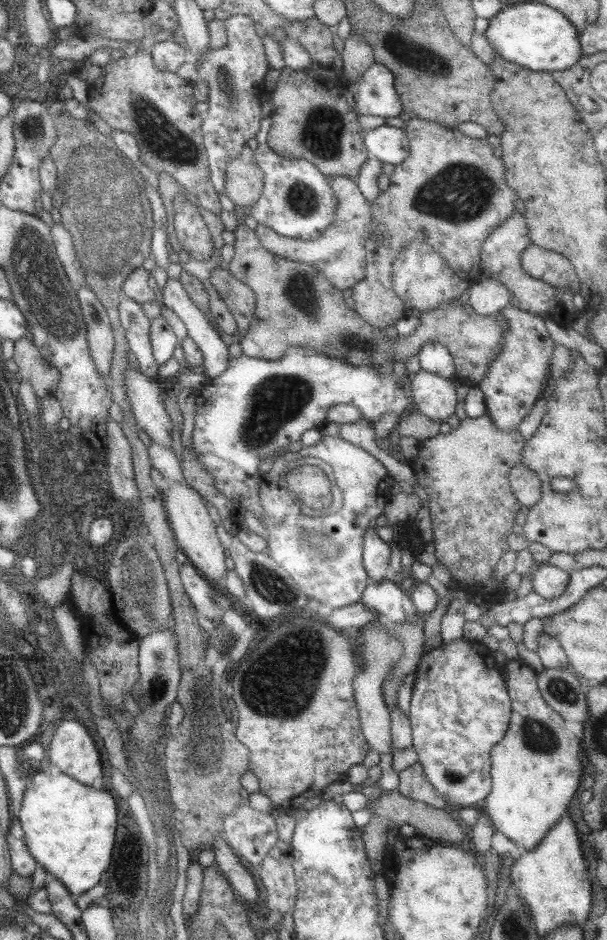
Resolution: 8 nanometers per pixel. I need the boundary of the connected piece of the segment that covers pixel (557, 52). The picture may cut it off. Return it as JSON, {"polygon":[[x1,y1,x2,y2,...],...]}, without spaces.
{"polygon":[[523,2,523,4,511,4,505,9,499,10,493,18,490,18,484,35,487,42,491,45,493,52,503,59,517,63,522,67,532,71,561,71,573,66,582,55,579,39,577,39,579,30,576,29,565,15,551,8,546,4,535,4,535,2]]}

